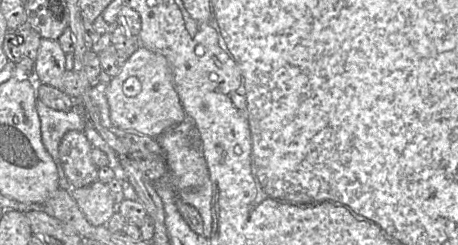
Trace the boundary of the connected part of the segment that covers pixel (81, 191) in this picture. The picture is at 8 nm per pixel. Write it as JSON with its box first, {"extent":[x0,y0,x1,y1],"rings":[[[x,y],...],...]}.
{"extent":[70,181,117,226],"rings":[[[100,181],[82,188],[71,188],[70,193],[87,220],[94,226],[106,225],[117,211],[112,192],[107,184]]]}

